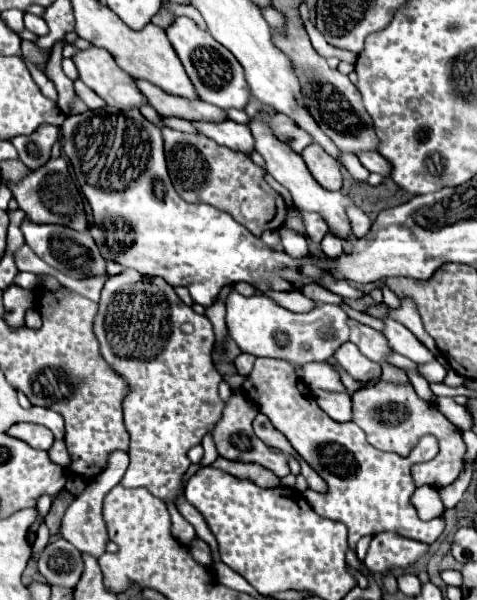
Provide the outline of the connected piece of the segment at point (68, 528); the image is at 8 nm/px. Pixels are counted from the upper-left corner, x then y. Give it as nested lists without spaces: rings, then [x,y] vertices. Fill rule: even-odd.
[[[115,452],[109,458],[109,466],[87,484],[87,488],[75,496],[75,500],[67,508],[61,521],[60,534],[68,542],[73,544],[79,552],[89,552],[95,554],[95,558],[99,558],[105,552],[105,544],[107,544],[107,527],[103,519],[102,506],[103,498],[107,496],[107,492],[117,486],[123,478],[123,470],[127,470],[129,466],[129,456],[123,452]],[[83,548],[83,550],[81,550]]]

